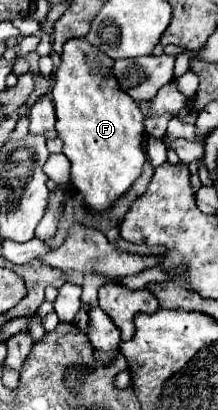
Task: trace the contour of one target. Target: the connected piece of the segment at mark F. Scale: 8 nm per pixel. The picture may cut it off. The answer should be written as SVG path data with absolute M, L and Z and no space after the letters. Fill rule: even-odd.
M85 37L69 39L63 45L61 63L53 79L57 135L65 143L63 153L71 161L71 185L83 195L91 211L103 213L141 175L145 163L141 149L145 117L139 105L121 91L113 75L113 59Z

